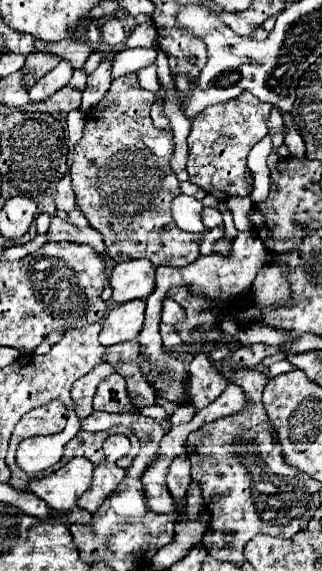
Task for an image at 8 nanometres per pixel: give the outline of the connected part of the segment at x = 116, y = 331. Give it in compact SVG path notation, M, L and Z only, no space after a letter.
M135 299L117 305L113 311L109 311L109 315L103 321L103 329L99 335L101 345L109 347L123 341L133 341L143 327L143 319L145 319L145 301Z

